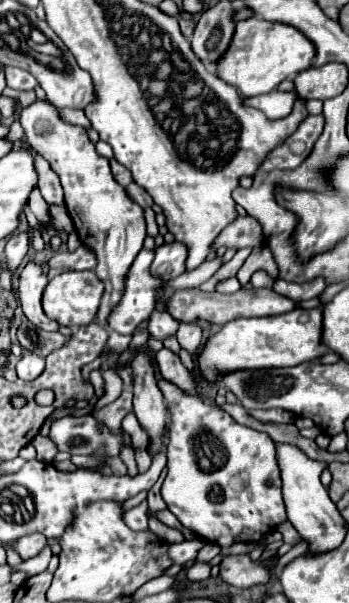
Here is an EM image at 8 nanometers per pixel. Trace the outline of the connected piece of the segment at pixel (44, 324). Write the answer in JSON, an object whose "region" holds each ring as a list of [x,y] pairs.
{"region":[[[29,262],[25,266],[25,270],[21,272],[21,280],[19,280],[19,302],[21,302],[21,308],[27,316],[27,320],[31,320],[37,328],[41,330],[53,330],[57,332],[59,330],[59,324],[49,320],[41,308],[41,296],[43,296],[43,290],[47,286],[47,276],[45,272],[41,270],[41,266]]]}

